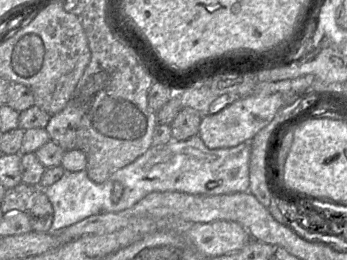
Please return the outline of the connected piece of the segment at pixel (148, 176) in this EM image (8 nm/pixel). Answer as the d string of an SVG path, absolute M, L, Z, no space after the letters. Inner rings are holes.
M196 135L185 141L172 139L165 145L152 146L101 184L93 182L86 170L65 171L59 181L43 189L54 211L49 233L59 233L92 215L131 208L152 192L175 191L207 196L247 192L250 184L250 154L250 142L231 148L209 149Z

